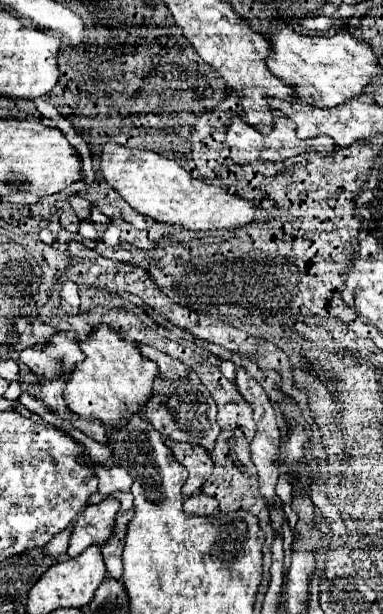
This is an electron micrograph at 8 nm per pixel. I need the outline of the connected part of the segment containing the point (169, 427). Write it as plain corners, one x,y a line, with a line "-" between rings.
138,344
138,350
154,360
158,364
158,376
154,380
154,392
150,400
146,402
146,408
142,408
142,416
154,424
154,428
164,434
166,438
178,440
178,442
190,442
190,444
200,444
206,450
212,450
220,426
216,424
216,404
206,390
206,386
200,382
200,378
180,360
174,360
172,356
162,354
160,350

